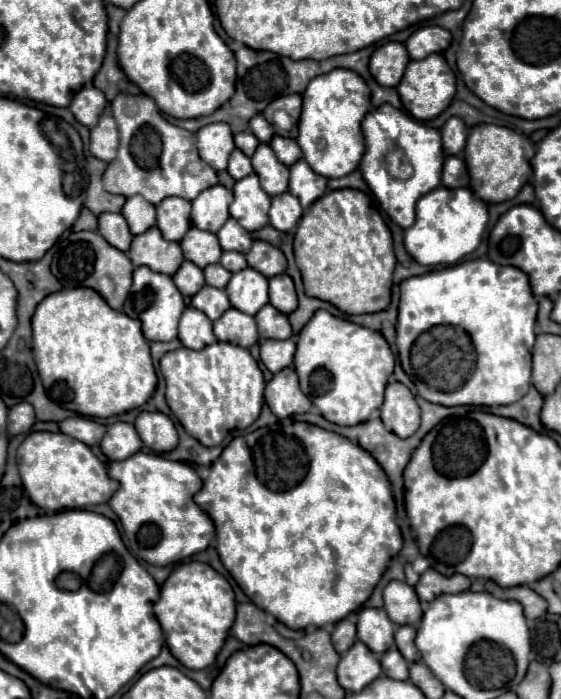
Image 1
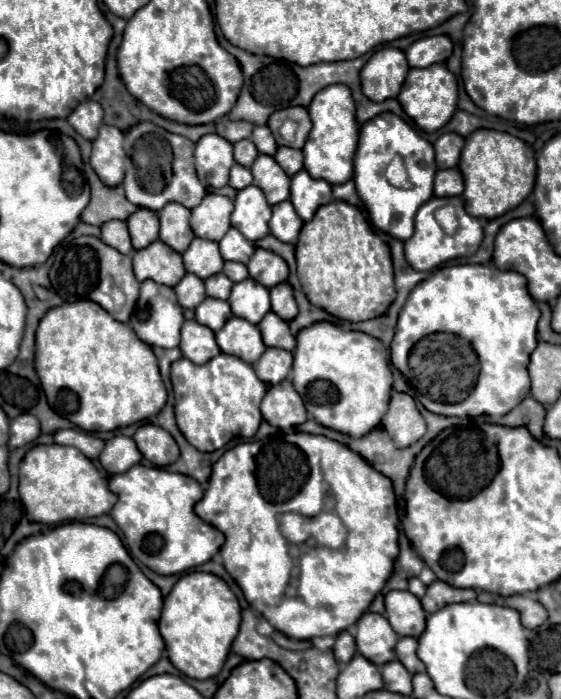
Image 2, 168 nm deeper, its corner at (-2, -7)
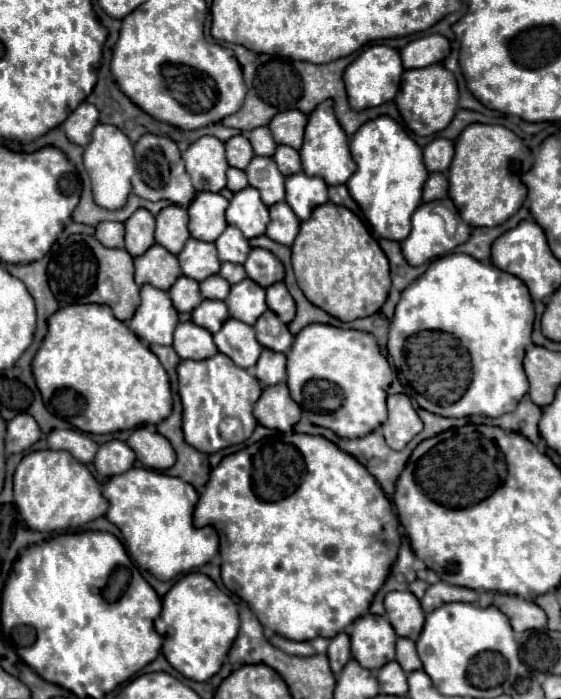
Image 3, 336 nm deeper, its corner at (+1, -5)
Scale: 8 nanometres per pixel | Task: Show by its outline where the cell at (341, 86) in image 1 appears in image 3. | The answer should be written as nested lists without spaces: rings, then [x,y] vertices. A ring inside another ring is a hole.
[[[333,100],[321,102],[309,114],[309,122],[305,126],[305,140],[303,140],[303,146],[301,146],[299,154],[301,154],[303,172],[305,174],[317,174],[319,178],[325,178],[325,182],[329,186],[345,184],[349,180],[349,176],[353,174],[353,170],[357,168],[351,154],[349,154],[349,138],[347,138],[345,130],[341,128],[341,124],[335,116]]]

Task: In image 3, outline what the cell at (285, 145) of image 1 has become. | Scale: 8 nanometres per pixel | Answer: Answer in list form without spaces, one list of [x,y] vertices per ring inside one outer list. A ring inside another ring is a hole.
[[[277,146],[277,152],[275,152],[273,160],[277,162],[283,176],[291,176],[291,174],[301,172],[299,152],[295,148],[291,148],[291,146]]]

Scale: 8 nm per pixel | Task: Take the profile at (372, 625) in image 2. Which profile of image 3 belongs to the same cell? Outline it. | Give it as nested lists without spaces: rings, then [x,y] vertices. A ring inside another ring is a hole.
[[[365,614],[355,620],[351,634],[351,652],[361,666],[379,670],[385,662],[395,660],[397,634],[385,616]]]

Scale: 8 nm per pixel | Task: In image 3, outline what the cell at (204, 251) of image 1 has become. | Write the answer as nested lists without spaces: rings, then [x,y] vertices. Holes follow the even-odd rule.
[[[189,238],[177,258],[183,274],[197,282],[205,280],[211,274],[217,274],[221,268],[221,262],[217,258],[217,248],[213,242]]]

